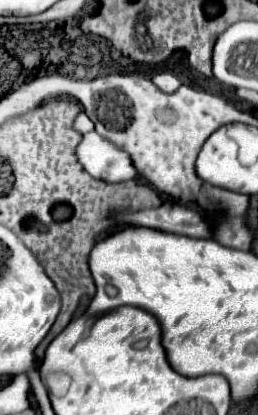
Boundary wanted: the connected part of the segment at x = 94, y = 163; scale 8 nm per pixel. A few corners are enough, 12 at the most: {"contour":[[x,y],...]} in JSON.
{"contour":[[96,130],[78,144],[90,176],[124,182],[136,176],[130,156]]}

